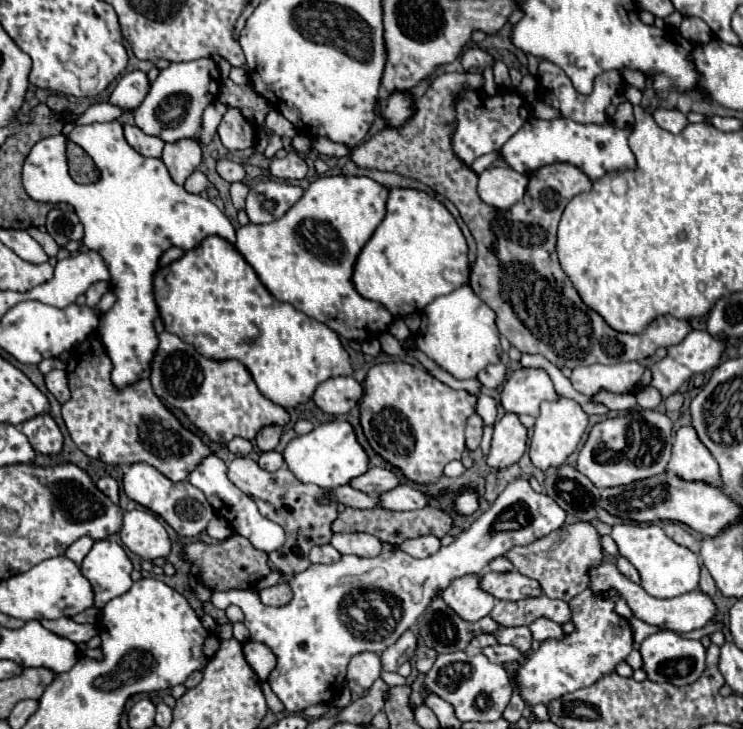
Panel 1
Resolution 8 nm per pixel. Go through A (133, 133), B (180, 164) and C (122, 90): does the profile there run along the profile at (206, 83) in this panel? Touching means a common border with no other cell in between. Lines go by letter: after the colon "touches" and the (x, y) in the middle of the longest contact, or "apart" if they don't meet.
A: touches (149, 133)
B: touches (181, 139)
C: touches (144, 98)

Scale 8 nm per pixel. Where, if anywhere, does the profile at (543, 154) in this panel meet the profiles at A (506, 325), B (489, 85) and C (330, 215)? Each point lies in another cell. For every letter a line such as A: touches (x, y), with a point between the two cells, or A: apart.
A: touches (565, 162)
B: apart
C: apart

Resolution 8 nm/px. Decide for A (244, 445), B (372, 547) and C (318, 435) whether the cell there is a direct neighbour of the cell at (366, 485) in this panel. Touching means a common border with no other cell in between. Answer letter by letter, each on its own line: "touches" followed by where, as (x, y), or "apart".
A: apart
B: apart
C: touches (358, 476)

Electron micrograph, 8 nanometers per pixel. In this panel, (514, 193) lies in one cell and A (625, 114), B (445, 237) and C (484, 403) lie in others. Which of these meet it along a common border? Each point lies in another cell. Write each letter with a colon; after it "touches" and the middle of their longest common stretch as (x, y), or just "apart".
A: apart
B: apart
C: apart

